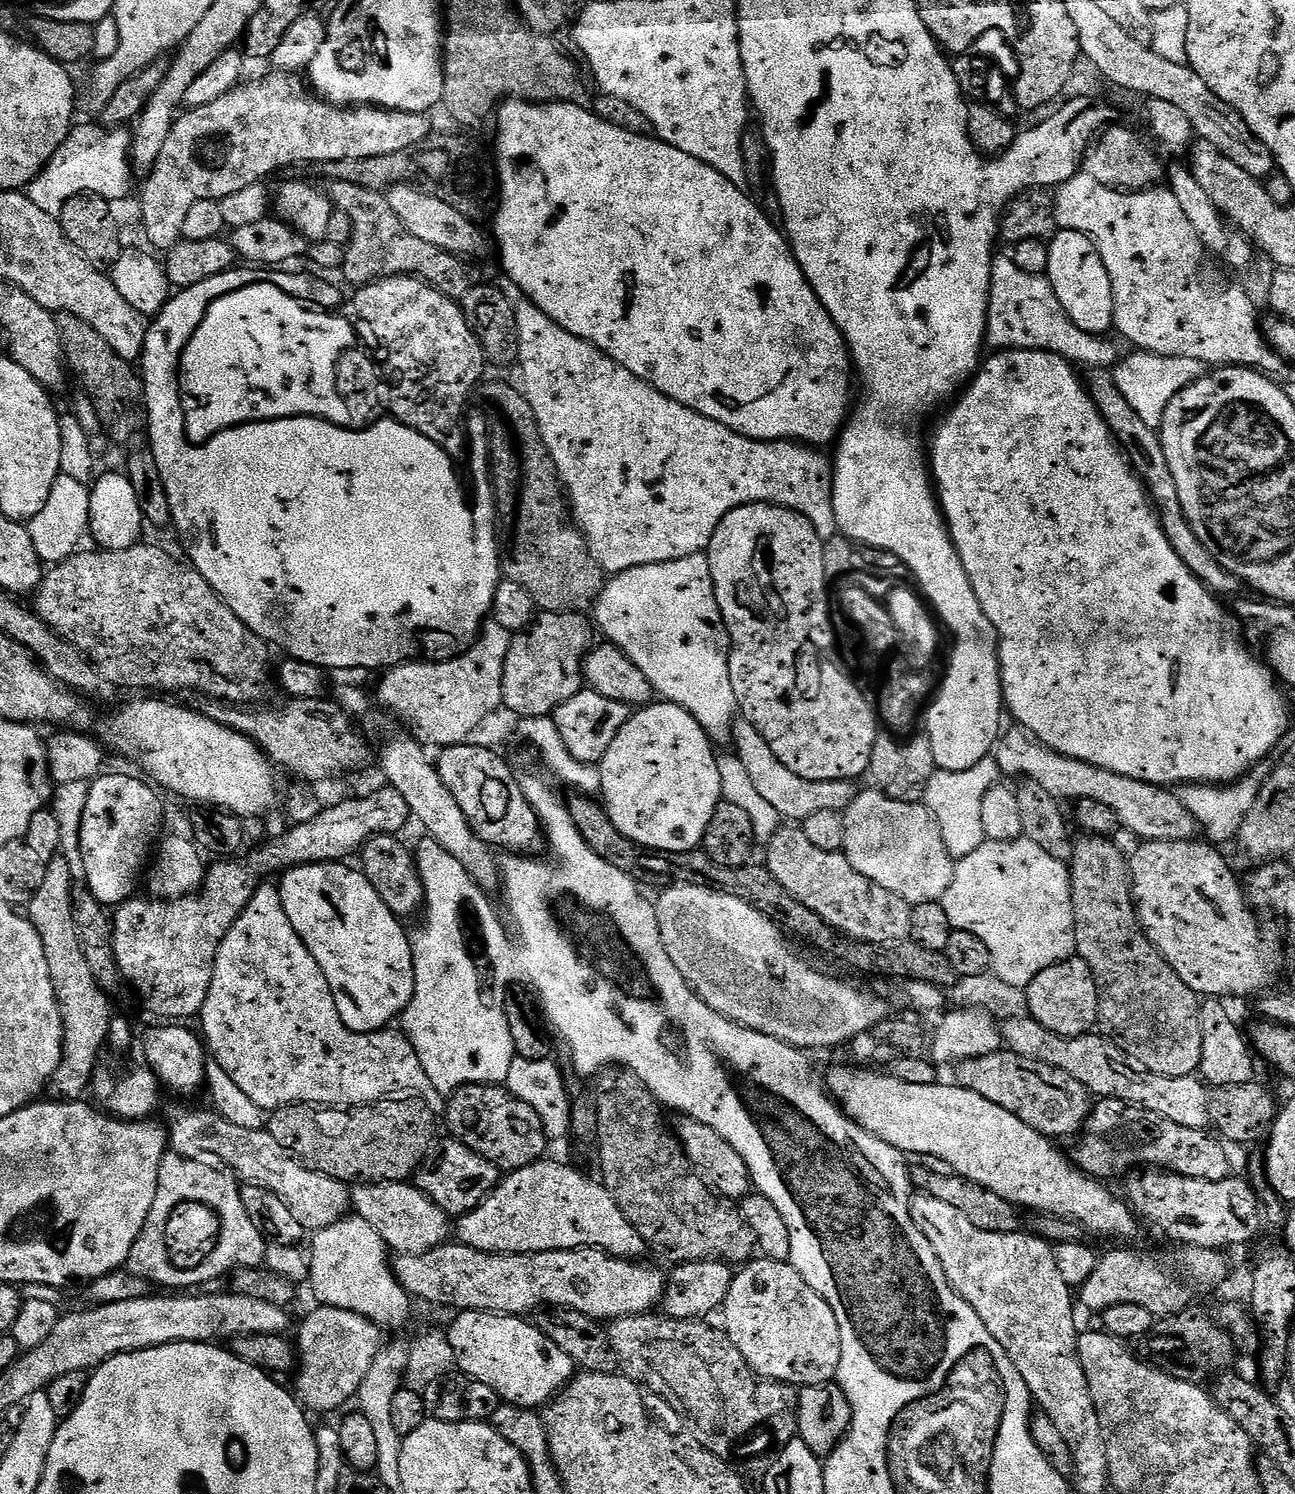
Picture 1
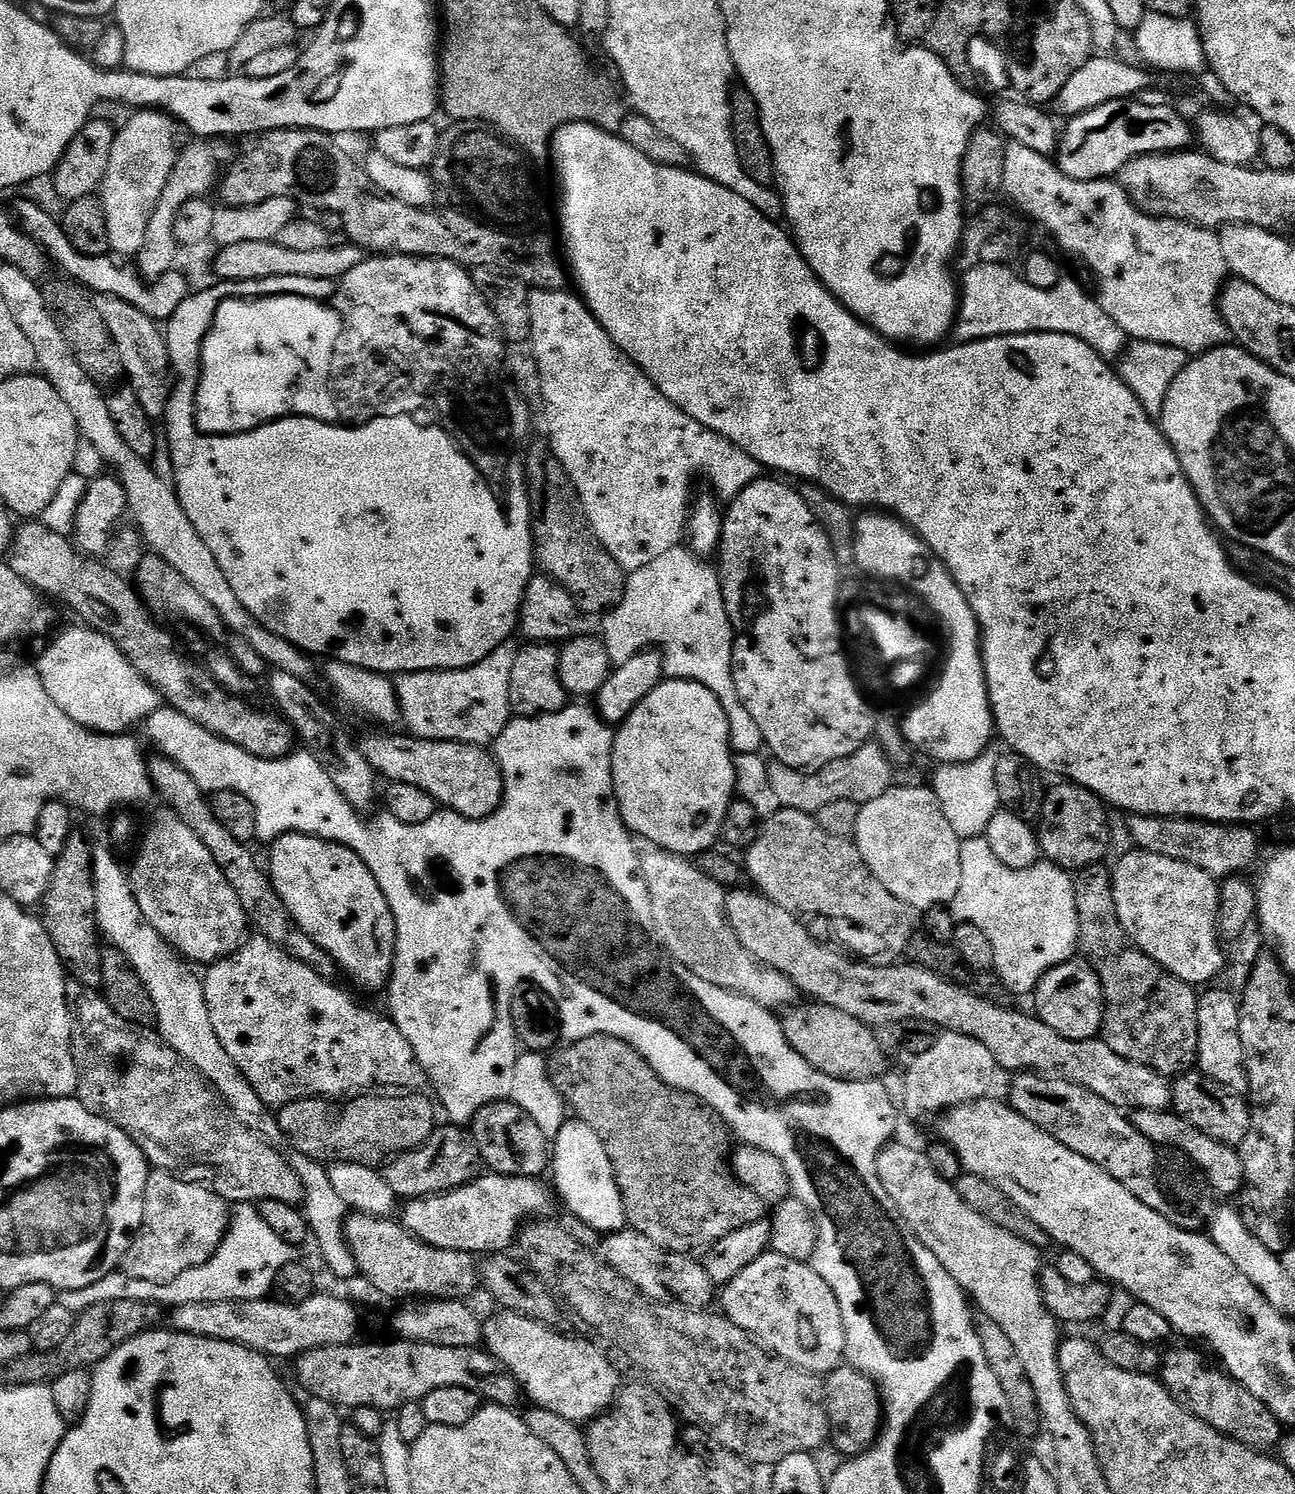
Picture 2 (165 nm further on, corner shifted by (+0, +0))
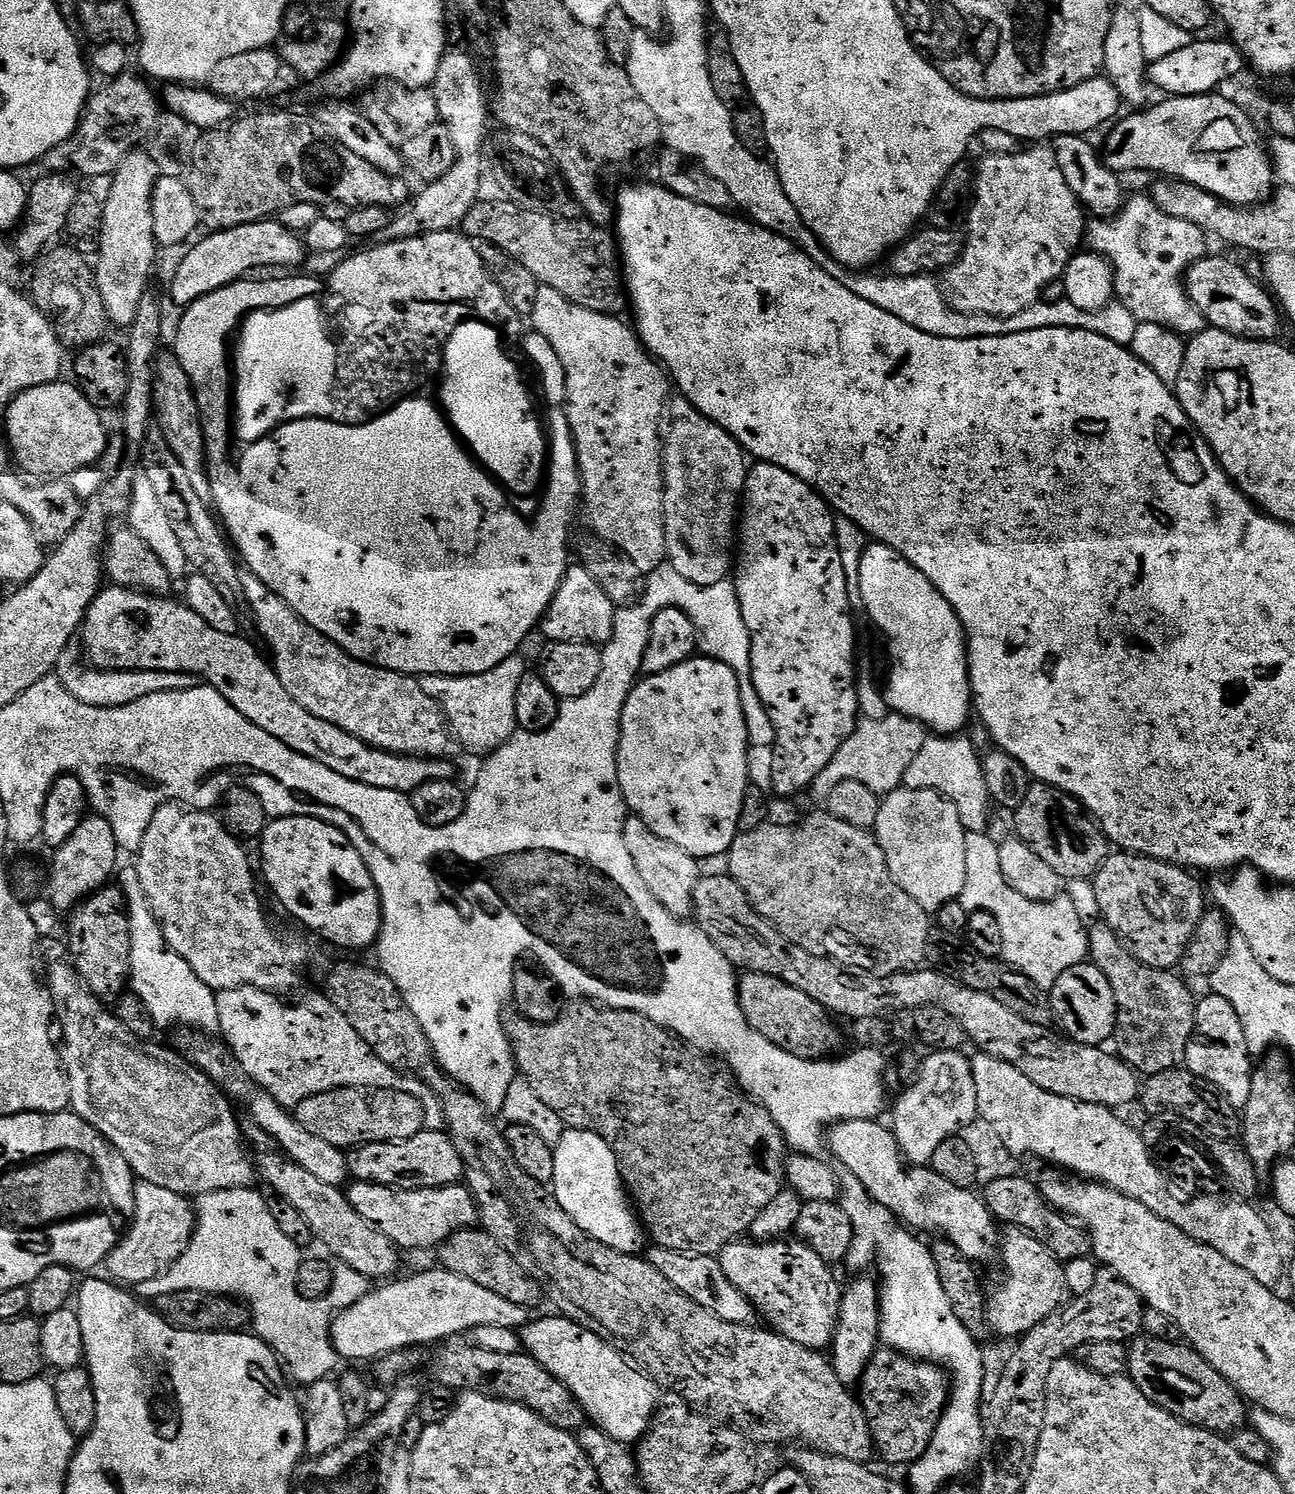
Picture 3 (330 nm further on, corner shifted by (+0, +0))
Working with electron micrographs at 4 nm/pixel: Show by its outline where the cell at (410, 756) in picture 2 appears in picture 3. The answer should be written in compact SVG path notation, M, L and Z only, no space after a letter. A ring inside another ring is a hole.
M101 587L84 611L82 652L87 663L102 671L172 671L199 676L207 687L218 690L218 694L222 694L222 698L226 698L226 702L230 702L230 706L234 706L234 710L238 710L242 718L254 722L258 730L266 730L270 738L278 738L278 742L290 746L290 750L322 762L322 766L334 770L334 774L342 774L342 778L350 778L350 782L362 782L362 786L411 794L415 788L426 782L453 779L451 759L431 760L429 756L403 756L378 750L362 742L362 738L346 734L346 730L334 726L334 722L325 722L323 718L318 718L318 714L310 714L306 706L294 702L294 698L286 694L286 686L282 686L269 657L259 647L256 649L249 637L210 626L210 622L198 618L198 614L194 614L194 610L190 610L187 604L179 599L168 599L172 598L164 594L149 594L135 588Z

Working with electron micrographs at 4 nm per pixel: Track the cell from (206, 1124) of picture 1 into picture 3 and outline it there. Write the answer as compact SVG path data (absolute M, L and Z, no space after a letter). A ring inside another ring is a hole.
M45 939L42 948L52 959L48 964L46 987L56 1005L59 1035L60 1032L64 1035L58 1047L64 1075L68 1077L71 1111L103 1134L145 1184L162 1186L189 1198L199 1198L219 1188L252 1188L258 1173L253 1157L248 1157L244 1149L246 1140L242 1128L236 1125L233 1101L187 1055L179 1056L172 1048L151 1044L151 1039L141 1038L124 1025L101 997L84 987L84 981L68 961L65 941L58 939Z

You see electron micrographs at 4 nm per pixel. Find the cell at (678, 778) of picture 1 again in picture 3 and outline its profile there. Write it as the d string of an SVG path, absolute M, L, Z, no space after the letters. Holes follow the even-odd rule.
M697 655L664 672L645 675L622 700L624 709L618 723L616 765L624 803L629 813L646 822L658 838L674 842L674 846L686 850L686 854L700 862L707 856L723 857L730 850L740 832L742 802L750 787L746 766L750 741L742 710L740 681L741 677L730 670L730 666Z

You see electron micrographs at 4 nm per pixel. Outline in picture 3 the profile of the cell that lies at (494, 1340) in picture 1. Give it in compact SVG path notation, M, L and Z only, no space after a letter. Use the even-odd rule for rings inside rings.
M563 1314L556 1316L544 1316L541 1320L529 1319L523 1328L519 1329L520 1343L523 1351L535 1358L582 1406L585 1417L595 1427L601 1428L610 1438L614 1438L625 1446L633 1445L639 1441L640 1437L648 1430L648 1425L652 1423L652 1418L656 1414L658 1407L658 1389L656 1383L651 1378L645 1376L639 1368L633 1366L628 1357L622 1355L614 1346L610 1346L598 1334L586 1330L581 1324L575 1324Z

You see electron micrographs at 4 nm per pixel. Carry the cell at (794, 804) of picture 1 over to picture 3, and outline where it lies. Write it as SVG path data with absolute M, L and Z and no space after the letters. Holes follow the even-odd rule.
M889 714L877 721L861 719L850 738L842 742L838 754L830 758L826 770L822 770L822 774L813 781L811 791L820 792L820 796L826 798L838 782L862 782L862 786L870 786L870 790L877 794L895 792L903 785L906 766L910 766L925 739L924 725L905 716Z

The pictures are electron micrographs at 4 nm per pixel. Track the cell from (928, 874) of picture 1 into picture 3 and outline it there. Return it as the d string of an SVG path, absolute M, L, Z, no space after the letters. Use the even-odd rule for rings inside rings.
M901 786L881 799L874 835L894 882L898 882L898 886L902 886L902 890L906 890L906 894L910 894L910 898L914 898L914 902L918 902L918 906L922 906L925 912L935 913L942 905L959 900L966 882L968 833L964 831L962 818L958 818L958 806L954 806L954 802L945 800L942 794L934 790L914 790Z

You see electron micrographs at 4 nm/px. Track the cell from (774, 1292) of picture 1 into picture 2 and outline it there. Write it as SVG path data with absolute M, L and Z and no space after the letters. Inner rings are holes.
M767 1251L742 1274L738 1274L730 1283L723 1285L718 1296L718 1304L722 1307L723 1315L728 1317L734 1326L748 1333L761 1348L800 1368L804 1372L813 1374L827 1374L845 1363L844 1347L846 1346L846 1330L842 1326L842 1310L838 1306L838 1298L834 1298L834 1290L826 1286L826 1278L818 1274L811 1263L786 1258L774 1251Z

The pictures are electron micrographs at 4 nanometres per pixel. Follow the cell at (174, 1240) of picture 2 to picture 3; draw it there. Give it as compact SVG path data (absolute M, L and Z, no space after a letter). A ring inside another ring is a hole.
M137 1183L136 1211L131 1213L126 1231L107 1258L107 1275L124 1286L138 1286L159 1276L183 1254L195 1228L196 1214L189 1197L174 1194L174 1190L162 1186Z

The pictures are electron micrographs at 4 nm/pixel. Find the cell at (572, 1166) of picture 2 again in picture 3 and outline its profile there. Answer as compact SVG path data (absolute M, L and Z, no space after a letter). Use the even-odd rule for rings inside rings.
M568 1128L554 1145L554 1174L550 1185L556 1200L590 1238L619 1252L635 1253L642 1225L620 1177L614 1150L602 1137L584 1128Z

